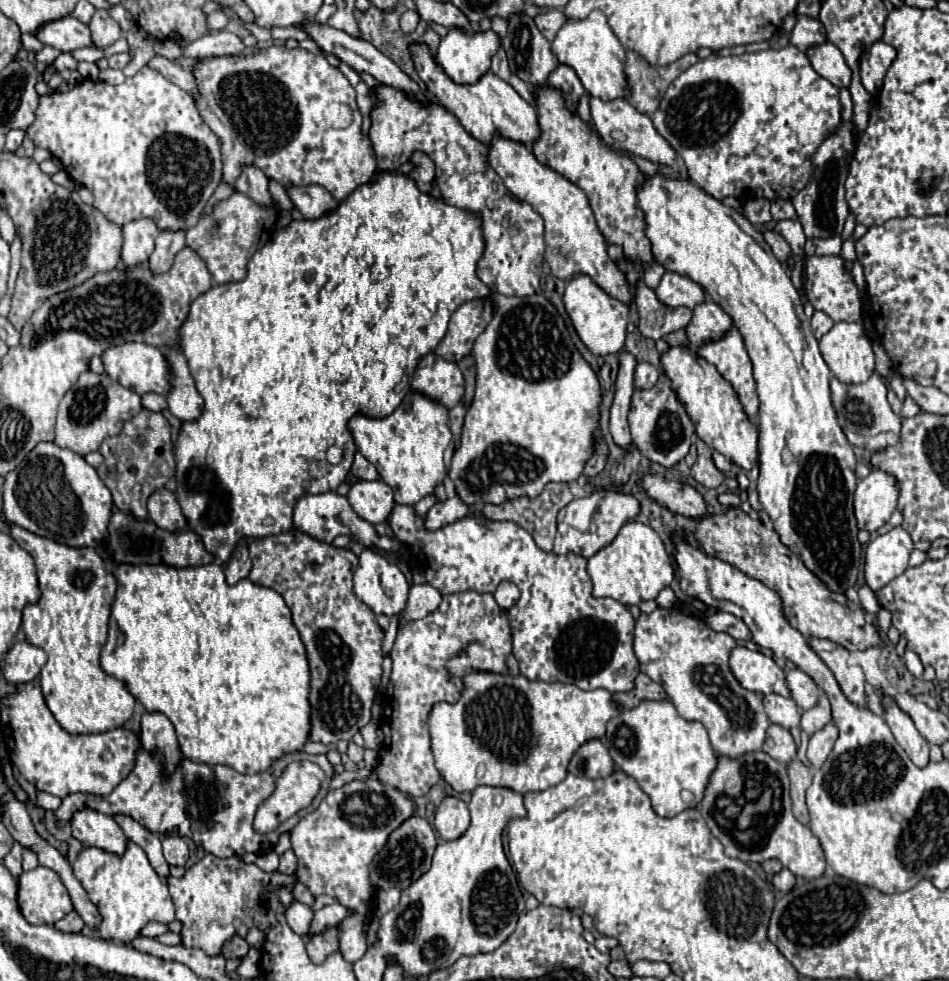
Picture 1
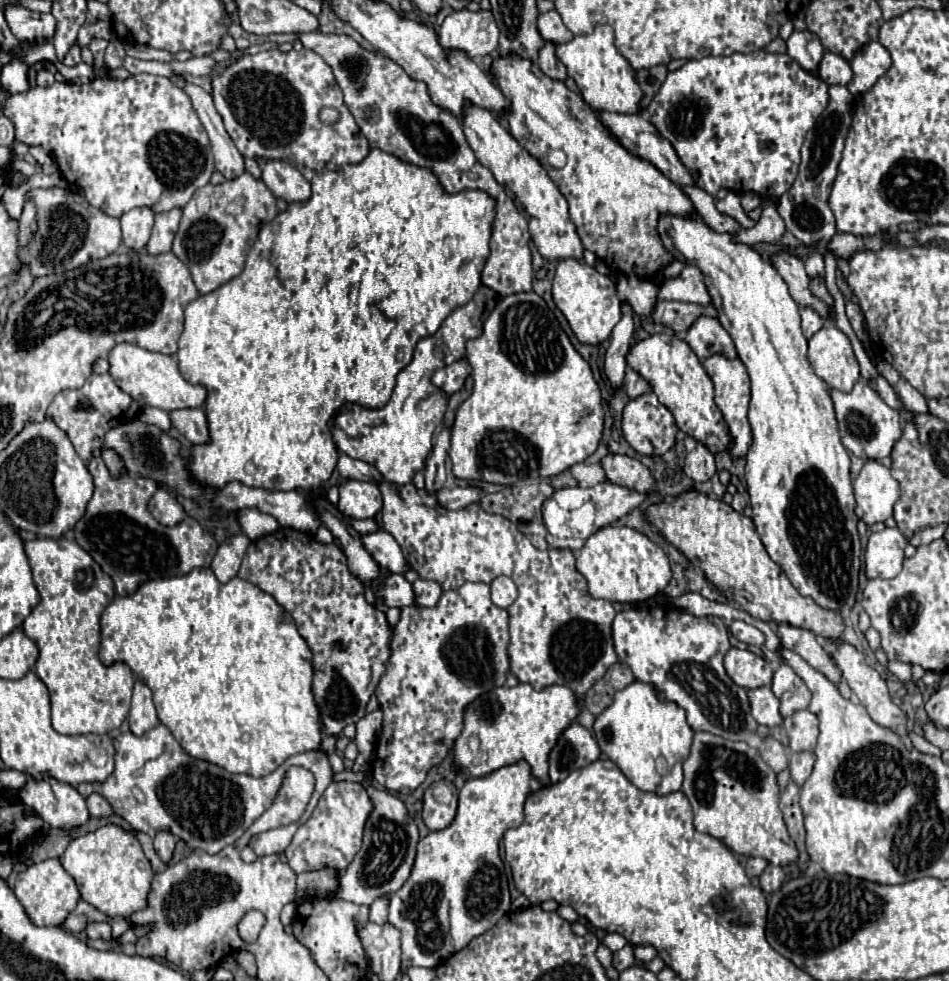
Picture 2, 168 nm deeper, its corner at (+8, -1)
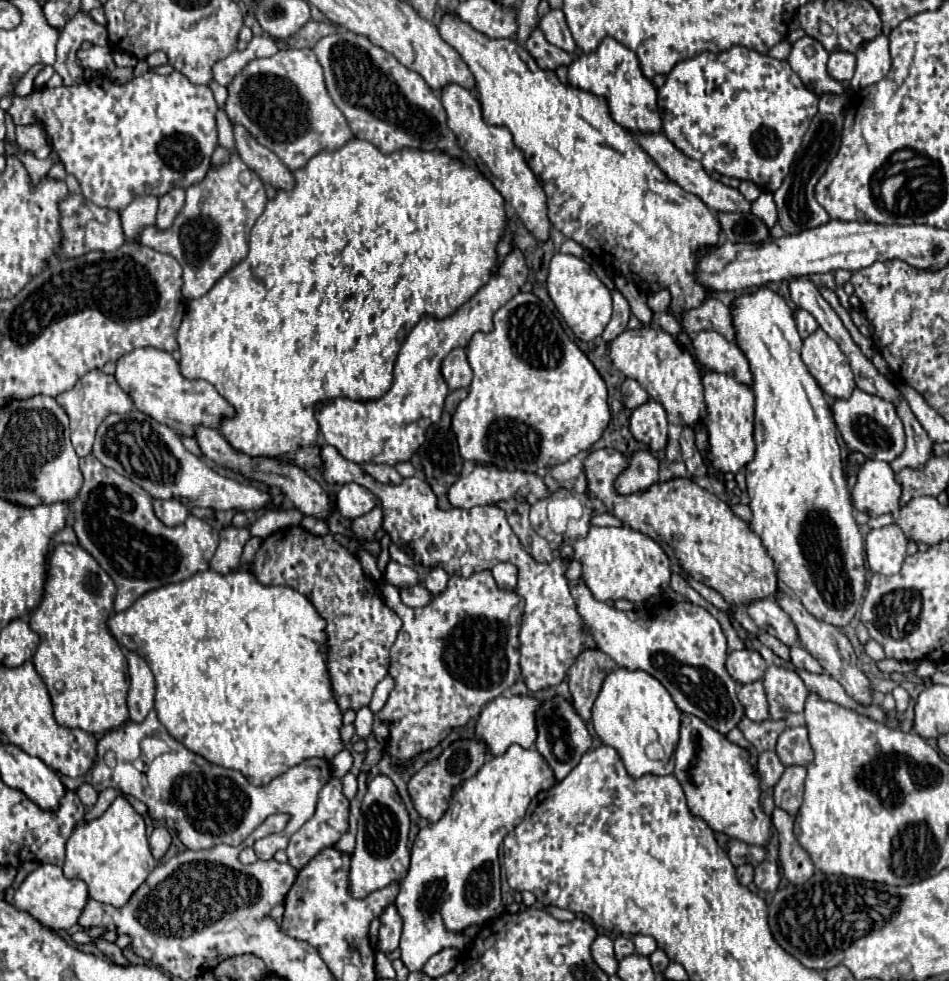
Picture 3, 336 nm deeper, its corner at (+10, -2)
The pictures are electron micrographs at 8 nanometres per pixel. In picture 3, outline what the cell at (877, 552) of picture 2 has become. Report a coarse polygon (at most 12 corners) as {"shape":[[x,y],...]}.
{"shape":[[898,525],[872,529],[866,561],[872,573],[898,573],[906,535]]}

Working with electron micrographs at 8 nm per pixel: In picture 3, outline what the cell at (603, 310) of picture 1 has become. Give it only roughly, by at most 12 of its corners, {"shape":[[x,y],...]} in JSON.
{"shape":[[556,253],[548,293],[582,341],[612,317],[608,287],[592,267]]}

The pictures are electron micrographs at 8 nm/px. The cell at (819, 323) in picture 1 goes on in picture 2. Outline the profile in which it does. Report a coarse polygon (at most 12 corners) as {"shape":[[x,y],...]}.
{"shape":[[802,308],[802,332],[812,338],[824,320],[810,308]]}

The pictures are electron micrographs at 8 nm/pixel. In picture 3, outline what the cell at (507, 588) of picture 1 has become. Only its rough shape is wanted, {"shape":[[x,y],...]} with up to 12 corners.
{"shape":[[498,563],[492,575],[500,589],[516,589],[516,567]]}

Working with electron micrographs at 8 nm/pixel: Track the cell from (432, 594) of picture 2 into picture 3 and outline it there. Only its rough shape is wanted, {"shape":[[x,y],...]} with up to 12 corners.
{"shape":[[432,569],[424,581],[424,587],[438,595],[446,589],[448,575]]}

